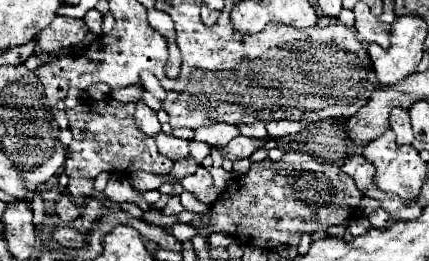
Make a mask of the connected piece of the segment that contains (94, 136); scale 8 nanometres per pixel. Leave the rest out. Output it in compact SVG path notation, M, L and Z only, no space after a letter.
M89 100L79 108L69 110L69 128L73 132L73 142L69 144L69 158L65 162L65 172L69 176L67 192L73 196L77 206L83 206L93 194L93 180L99 172L123 172L131 174L135 170L145 170L153 174L163 174L173 168L173 162L159 154L155 140L143 134L133 120L135 104L123 104L117 100Z

